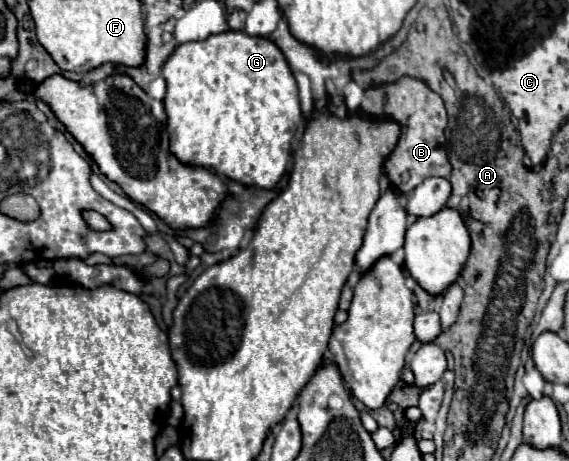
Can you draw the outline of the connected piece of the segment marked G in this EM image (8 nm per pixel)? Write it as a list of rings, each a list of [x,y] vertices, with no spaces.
[[[222,32],[202,42],[180,44],[162,66],[166,80],[164,108],[168,114],[170,152],[186,166],[200,166],[228,176],[244,186],[272,190],[286,172],[292,140],[302,124],[296,80],[280,48],[268,38],[252,38],[244,32]]]

